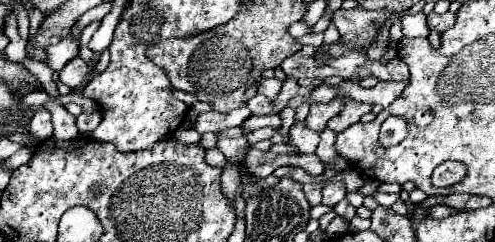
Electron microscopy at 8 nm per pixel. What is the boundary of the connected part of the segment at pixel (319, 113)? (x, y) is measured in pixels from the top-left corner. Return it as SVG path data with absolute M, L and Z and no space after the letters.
M332 99L328 105L318 105L318 103L314 103L314 105L310 105L310 113L308 113L308 117L306 117L306 125L308 125L310 129L314 129L314 131L320 133L320 131L326 127L326 121L328 121L330 117L338 115L340 109L342 109L342 103L340 103L338 99Z

